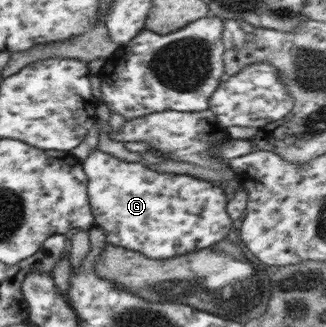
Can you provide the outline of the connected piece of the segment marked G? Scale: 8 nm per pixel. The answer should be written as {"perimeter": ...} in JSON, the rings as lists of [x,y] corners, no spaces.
{"perimeter":[[[97,149],[80,161],[86,175],[86,192],[94,225],[104,231],[109,244],[142,253],[151,260],[167,260],[217,243],[232,227],[226,212],[227,197],[219,186],[188,174],[160,173],[138,162],[125,162]]]}

